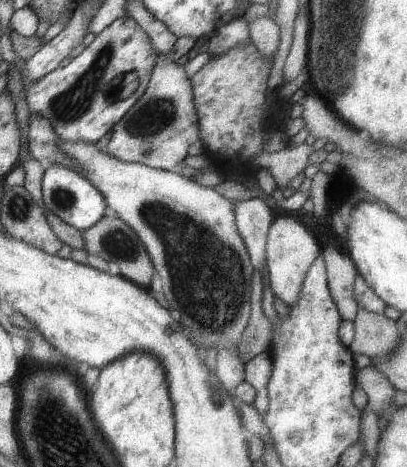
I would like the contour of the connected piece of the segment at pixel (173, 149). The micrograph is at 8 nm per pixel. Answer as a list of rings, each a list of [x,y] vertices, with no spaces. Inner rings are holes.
[[[159,59],[142,97],[114,126],[106,152],[126,163],[171,171],[184,162],[188,148],[199,139],[191,80],[177,62]]]

